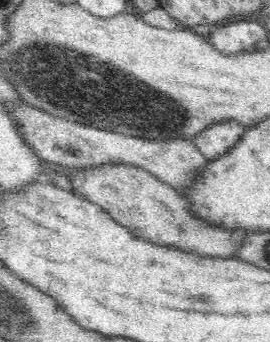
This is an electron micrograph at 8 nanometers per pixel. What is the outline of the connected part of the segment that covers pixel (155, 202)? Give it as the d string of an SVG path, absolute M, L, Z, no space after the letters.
M99 165L74 168L70 177L73 191L107 210L109 216L128 227L138 238L155 246L175 248L213 259L235 258L249 232L209 224L191 212L191 202L176 189L159 181L146 169L134 165Z

